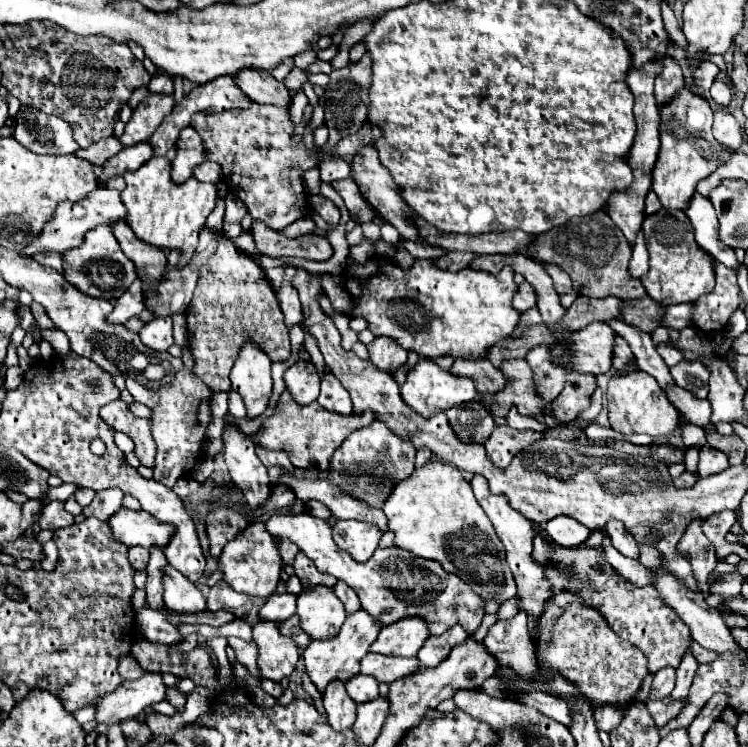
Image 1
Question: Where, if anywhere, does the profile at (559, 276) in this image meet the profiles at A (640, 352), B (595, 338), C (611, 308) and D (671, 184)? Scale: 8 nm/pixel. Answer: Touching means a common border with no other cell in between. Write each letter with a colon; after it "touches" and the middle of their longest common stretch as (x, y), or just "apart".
A: apart
B: apart
C: touches (572, 302)
D: apart

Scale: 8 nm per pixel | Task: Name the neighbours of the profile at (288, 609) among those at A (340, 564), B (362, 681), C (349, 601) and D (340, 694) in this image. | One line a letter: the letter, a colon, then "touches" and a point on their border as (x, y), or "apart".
A: apart
B: apart
C: apart
D: apart

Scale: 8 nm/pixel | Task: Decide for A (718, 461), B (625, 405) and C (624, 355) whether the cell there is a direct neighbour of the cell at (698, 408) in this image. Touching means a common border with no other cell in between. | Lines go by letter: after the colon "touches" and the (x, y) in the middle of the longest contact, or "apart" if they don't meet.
A: apart
B: touches (672, 402)
C: apart

